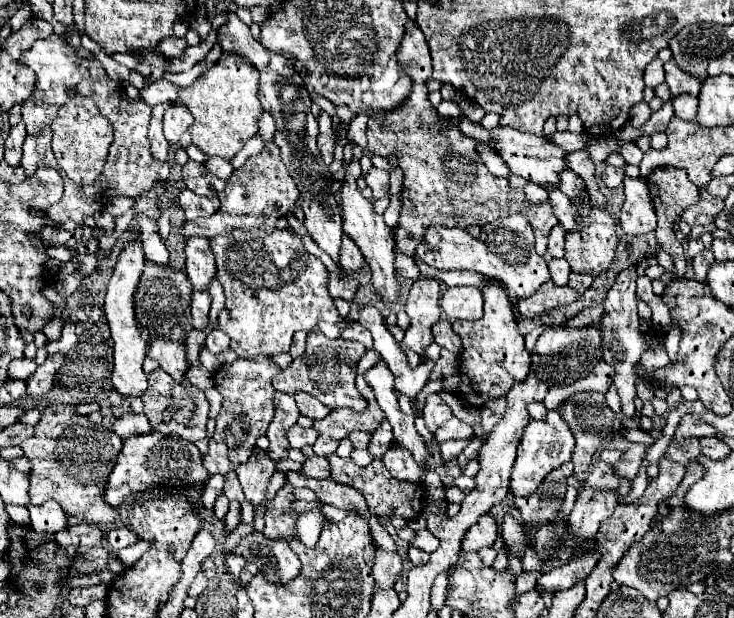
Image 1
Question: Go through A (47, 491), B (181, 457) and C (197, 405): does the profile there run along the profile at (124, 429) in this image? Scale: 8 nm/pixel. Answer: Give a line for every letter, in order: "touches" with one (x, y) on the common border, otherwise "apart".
A: touches (116, 433)
B: touches (138, 433)
C: touches (148, 420)

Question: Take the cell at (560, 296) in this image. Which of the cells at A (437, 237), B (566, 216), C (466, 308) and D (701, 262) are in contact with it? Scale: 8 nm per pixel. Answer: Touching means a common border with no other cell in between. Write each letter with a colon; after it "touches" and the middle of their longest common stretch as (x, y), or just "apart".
A: touches (534, 292)
B: apart
C: apart
D: apart

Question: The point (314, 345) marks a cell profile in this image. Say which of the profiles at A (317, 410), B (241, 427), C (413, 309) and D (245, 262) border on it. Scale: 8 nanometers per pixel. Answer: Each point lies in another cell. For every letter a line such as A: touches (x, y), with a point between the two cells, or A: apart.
A: touches (314, 397)
B: touches (272, 378)
C: apart
D: touches (354, 341)

